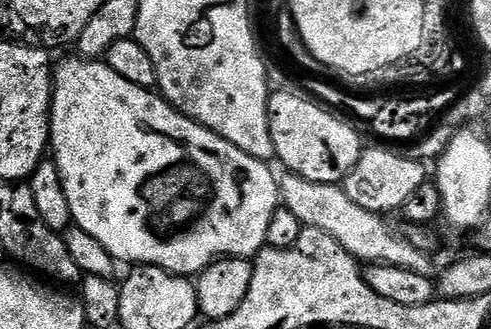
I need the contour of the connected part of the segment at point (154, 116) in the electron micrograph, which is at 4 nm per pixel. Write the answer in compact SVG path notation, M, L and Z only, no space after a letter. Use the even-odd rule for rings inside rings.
M73 56L54 70L52 84L52 112L50 115L50 154L62 176L62 188L66 192L66 200L70 200L70 212L75 225L82 227L106 252L112 254L117 263L132 262L136 266L157 266L169 270L172 274L195 276L201 274L207 266L217 258L255 259L266 246L266 228L270 226L270 216L274 216L276 207L281 205L280 189L277 186L277 175L267 162L259 162L254 156L234 148L222 136L210 132L202 124L190 120L185 114L179 114L163 96L153 92L147 86L139 86L137 82L125 80L118 76L107 61L93 60Z

